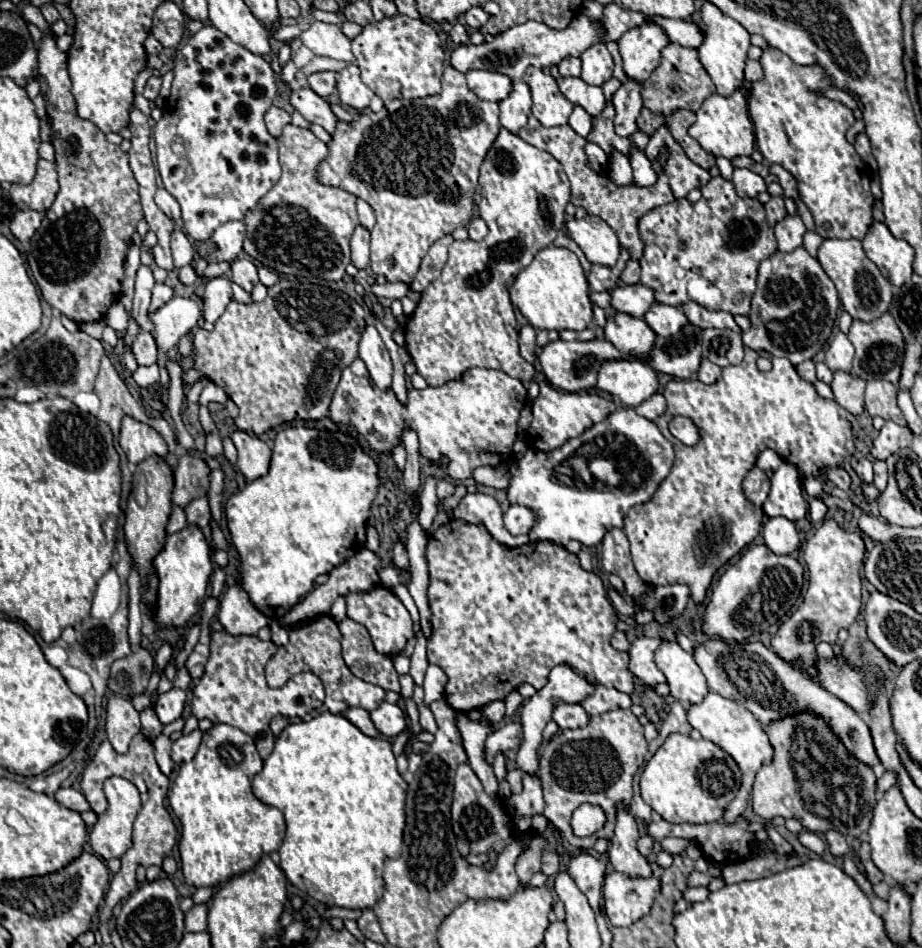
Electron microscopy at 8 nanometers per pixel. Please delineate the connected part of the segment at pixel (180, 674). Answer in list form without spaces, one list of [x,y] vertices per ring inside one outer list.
[[[183,666],[179,669],[173,680],[173,687],[180,688],[182,690],[187,690],[192,681],[187,669]]]

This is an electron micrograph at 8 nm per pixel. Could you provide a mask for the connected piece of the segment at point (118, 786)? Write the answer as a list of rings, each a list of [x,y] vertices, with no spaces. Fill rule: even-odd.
[[[118,776],[106,780],[104,792],[108,798],[108,810],[102,816],[98,816],[98,822],[90,828],[90,846],[104,860],[122,858],[126,850],[132,846],[132,824],[140,808],[140,794],[132,782]]]

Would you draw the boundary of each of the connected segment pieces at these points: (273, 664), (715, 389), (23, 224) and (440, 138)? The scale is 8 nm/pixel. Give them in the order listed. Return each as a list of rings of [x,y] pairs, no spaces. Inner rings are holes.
[[[318,616],[304,626],[290,630],[290,642],[286,646],[280,646],[276,654],[270,658],[270,662],[266,664],[266,680],[272,688],[280,688],[294,674],[308,672],[308,670],[314,672],[322,680],[324,690],[326,690],[324,706],[332,714],[340,714],[340,712],[344,712],[346,708],[352,708],[352,706],[364,708],[364,710],[370,712],[376,706],[380,706],[382,700],[384,700],[382,688],[356,678],[346,668],[342,654],[340,654],[340,630],[338,630],[338,624],[332,620],[332,616]]]
[[[748,347],[744,348],[744,352],[745,356],[740,366],[722,368],[720,378],[718,378],[714,384],[710,384],[710,386],[708,386],[708,384],[702,384],[702,382],[696,380],[696,378],[690,378],[690,380],[670,380],[670,382],[666,384],[666,388],[664,388],[662,394],[666,396],[668,410],[656,420],[656,424],[658,424],[660,432],[672,442],[674,452],[676,452],[676,460],[674,460],[672,472],[670,472],[668,478],[660,484],[660,488],[656,490],[654,498],[652,498],[648,504],[638,504],[638,506],[630,508],[630,512],[624,516],[624,528],[622,528],[622,530],[626,532],[626,536],[628,536],[628,540],[630,540],[632,560],[634,560],[634,566],[636,566],[636,572],[640,574],[640,578],[646,580],[646,582],[650,582],[650,584],[656,584],[656,586],[660,586],[660,584],[676,584],[676,582],[688,584],[688,586],[690,586],[690,596],[692,596],[696,602],[702,602],[702,600],[704,600],[706,590],[708,590],[708,586],[710,586],[716,570],[718,570],[724,562],[728,562],[730,558],[734,558],[744,546],[748,546],[748,544],[760,534],[760,528],[762,528],[762,510],[756,508],[756,506],[752,506],[750,500],[744,496],[744,492],[742,492],[742,480],[744,480],[744,476],[748,474],[748,470],[756,464],[756,458],[758,458],[758,454],[760,454],[762,450],[766,450],[766,448],[776,450],[786,462],[794,464],[794,466],[802,472],[802,478],[806,478],[806,476],[818,476],[820,480],[824,480],[824,476],[822,476],[822,472],[820,472],[822,466],[842,466],[842,464],[844,464],[844,458],[854,452],[852,426],[850,426],[850,422],[846,420],[846,412],[844,412],[834,400],[822,398],[822,396],[816,392],[814,384],[802,380],[790,360],[786,360],[786,358],[776,358],[776,356],[768,354],[768,352],[758,352],[758,350],[754,351]],[[760,356],[766,356],[766,358],[772,362],[772,370],[770,370],[770,372],[760,372],[760,370],[756,368],[756,360],[758,360]],[[674,416],[688,416],[688,418],[694,420],[694,424],[702,430],[702,440],[700,440],[700,444],[698,444],[696,448],[684,446],[680,440],[676,440],[676,438],[670,434],[668,422],[670,422]]]
[[[34,210],[16,212],[16,216],[14,216],[12,224],[10,224],[10,230],[20,242],[28,242],[32,238],[32,234],[40,228],[40,220],[42,220],[42,216],[38,212],[34,212]]]
[[[446,68],[444,70],[444,76],[442,76],[442,92],[438,96],[426,96],[426,98],[418,98],[418,100],[390,100],[384,104],[384,108],[376,114],[376,112],[362,112],[358,120],[354,120],[352,124],[346,124],[346,122],[338,122],[338,128],[336,132],[332,134],[332,142],[328,144],[330,148],[330,154],[328,158],[324,160],[322,168],[320,168],[320,180],[324,184],[330,184],[330,186],[338,186],[338,188],[344,188],[346,192],[366,200],[372,208],[374,208],[374,214],[376,214],[376,226],[372,228],[372,262],[370,262],[370,268],[376,272],[376,274],[384,274],[388,282],[404,282],[404,284],[410,284],[420,268],[420,262],[422,258],[426,256],[428,248],[438,240],[442,238],[444,234],[452,234],[454,228],[458,226],[466,226],[472,218],[472,198],[474,198],[474,190],[478,186],[478,168],[482,164],[482,160],[486,158],[490,146],[494,144],[496,136],[500,132],[500,112],[498,112],[498,104],[496,102],[488,102],[488,100],[480,100],[466,84],[466,76],[454,68]],[[394,158],[398,158],[404,166],[404,176],[406,180],[402,180],[404,184],[400,186],[400,180],[394,180]],[[378,180],[380,180],[380,186],[384,190],[386,196],[378,196]],[[390,258],[396,260],[396,264],[390,264]]]

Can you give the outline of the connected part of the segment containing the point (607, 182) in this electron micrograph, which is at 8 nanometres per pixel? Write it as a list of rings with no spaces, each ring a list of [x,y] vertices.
[[[534,116],[528,118],[528,124],[526,128],[522,128],[522,132],[518,132],[518,136],[528,142],[530,146],[534,148],[540,148],[548,154],[552,154],[564,168],[570,184],[572,184],[572,204],[574,206],[582,206],[590,216],[598,216],[602,218],[612,230],[614,234],[618,236],[620,244],[624,248],[630,250],[630,256],[636,260],[642,256],[642,250],[644,250],[644,244],[640,240],[640,234],[638,234],[638,220],[654,210],[656,206],[662,206],[666,202],[672,202],[674,196],[670,192],[670,186],[668,186],[668,180],[666,176],[662,174],[662,162],[666,158],[666,152],[662,152],[660,160],[654,162],[654,170],[658,172],[658,182],[656,186],[652,188],[638,188],[638,186],[624,186],[624,188],[618,188],[610,178],[608,174],[596,174],[588,162],[586,162],[586,154],[584,154],[584,144],[586,144],[586,138],[578,136],[568,124],[564,126],[554,126],[554,128],[546,128],[542,126]]]

